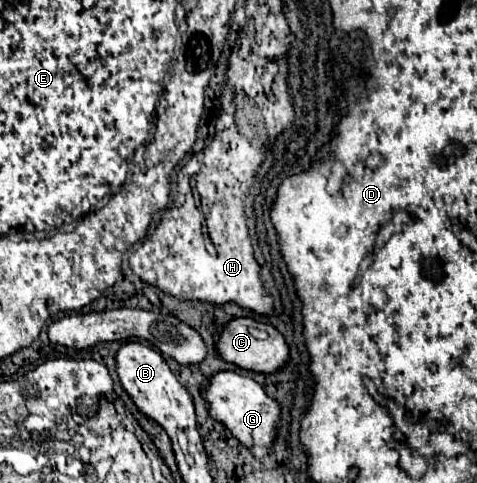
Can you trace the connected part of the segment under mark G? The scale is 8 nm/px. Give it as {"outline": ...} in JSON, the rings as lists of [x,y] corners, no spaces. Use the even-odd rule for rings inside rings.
{"outline":[[[229,370],[217,372],[213,374],[211,382],[201,390],[201,396],[205,398],[211,416],[215,416],[215,420],[229,428],[241,444],[245,444],[247,448],[257,444],[263,448],[271,448],[275,426],[279,422],[279,404],[273,398],[269,398],[255,380]]]}

